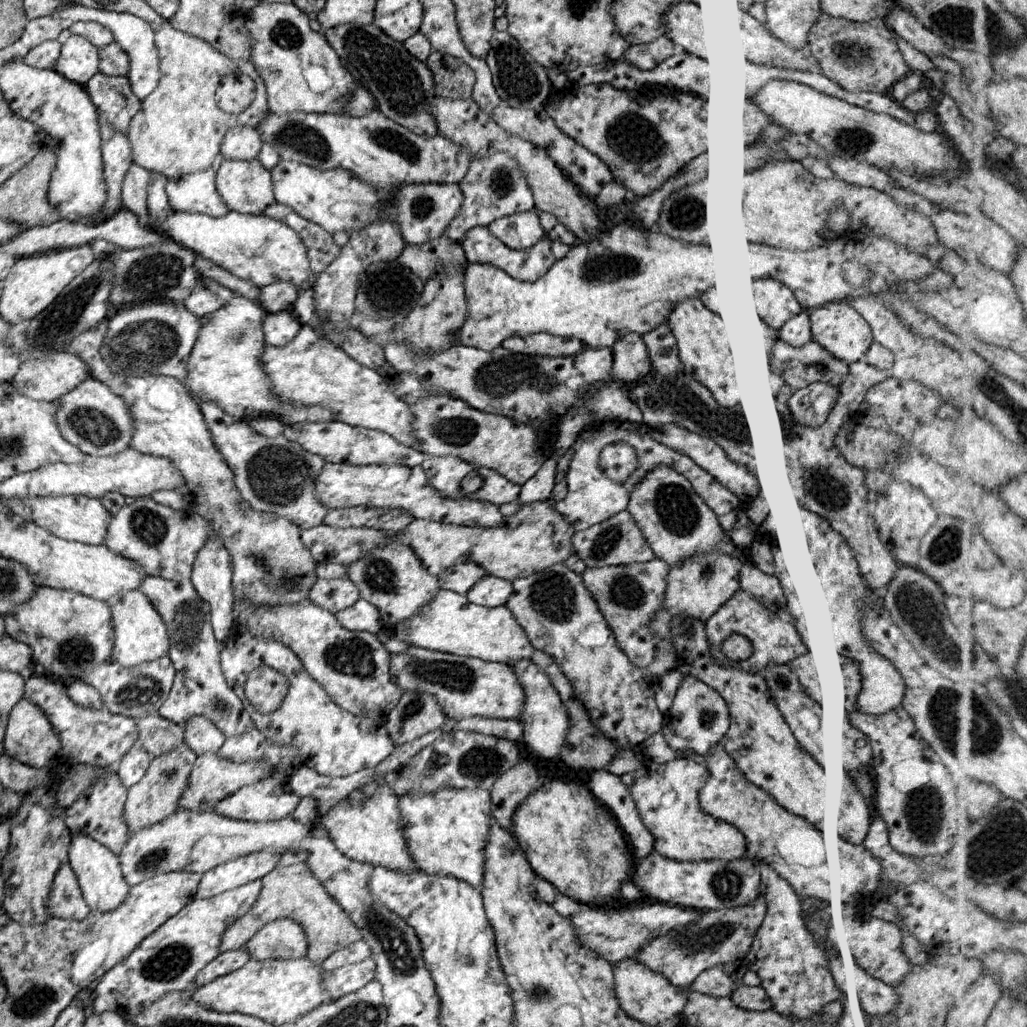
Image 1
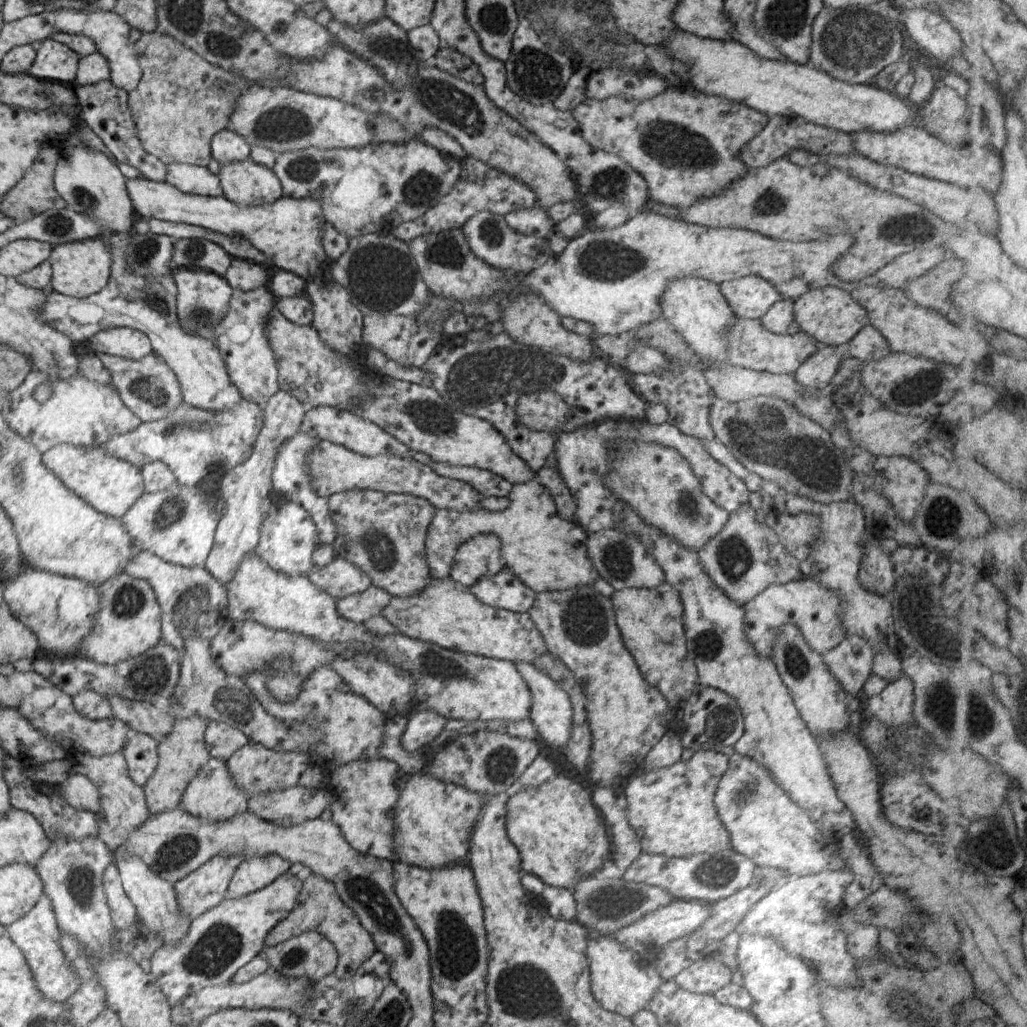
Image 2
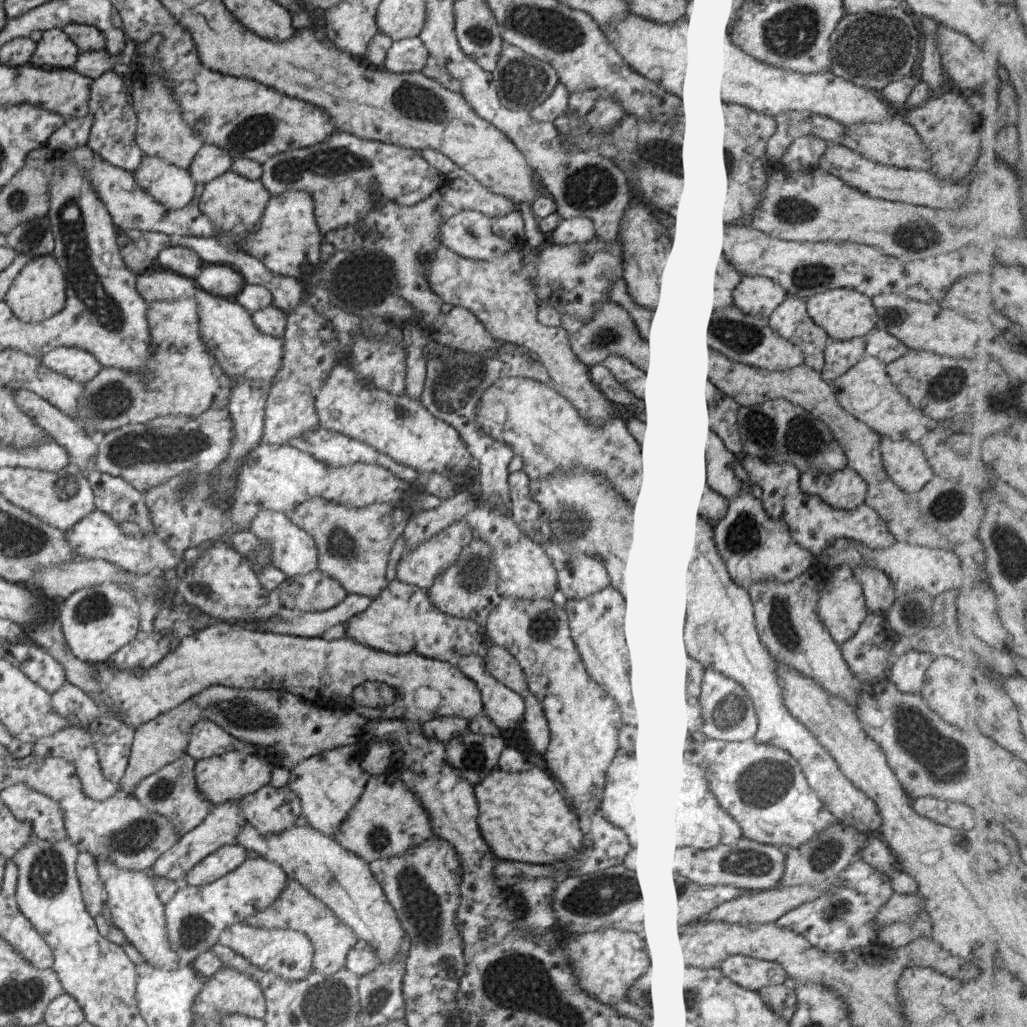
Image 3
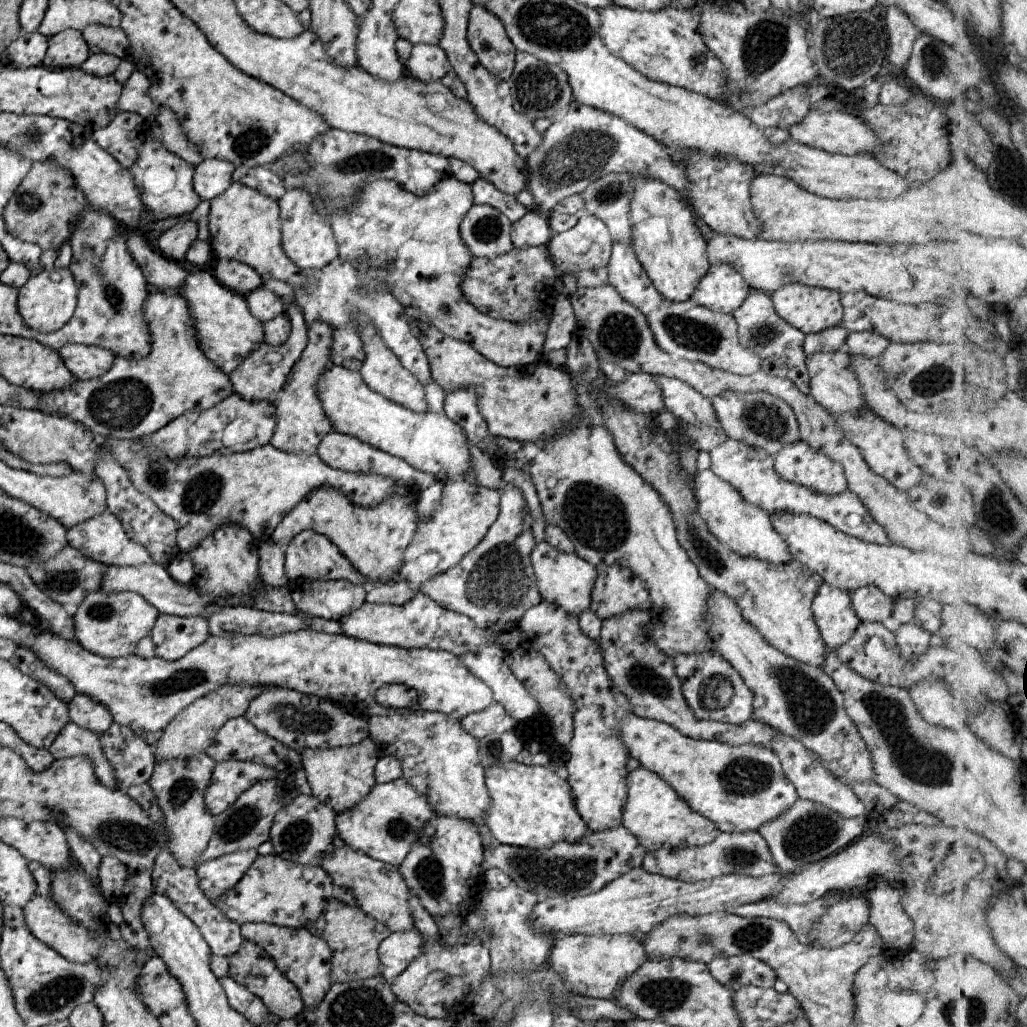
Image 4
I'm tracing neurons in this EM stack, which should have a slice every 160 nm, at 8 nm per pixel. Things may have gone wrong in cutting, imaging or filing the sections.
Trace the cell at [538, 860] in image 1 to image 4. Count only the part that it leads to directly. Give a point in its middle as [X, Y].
[529, 807]

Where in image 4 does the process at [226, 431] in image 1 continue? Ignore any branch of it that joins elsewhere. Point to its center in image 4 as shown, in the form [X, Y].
[312, 557]

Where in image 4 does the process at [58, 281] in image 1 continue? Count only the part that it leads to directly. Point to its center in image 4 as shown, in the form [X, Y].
[48, 301]

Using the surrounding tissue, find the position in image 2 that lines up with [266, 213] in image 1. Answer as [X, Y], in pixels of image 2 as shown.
[271, 199]

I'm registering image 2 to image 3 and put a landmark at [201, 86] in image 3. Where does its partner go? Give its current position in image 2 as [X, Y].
[203, 89]

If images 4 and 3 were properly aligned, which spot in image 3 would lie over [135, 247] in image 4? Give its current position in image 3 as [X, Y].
[118, 246]

